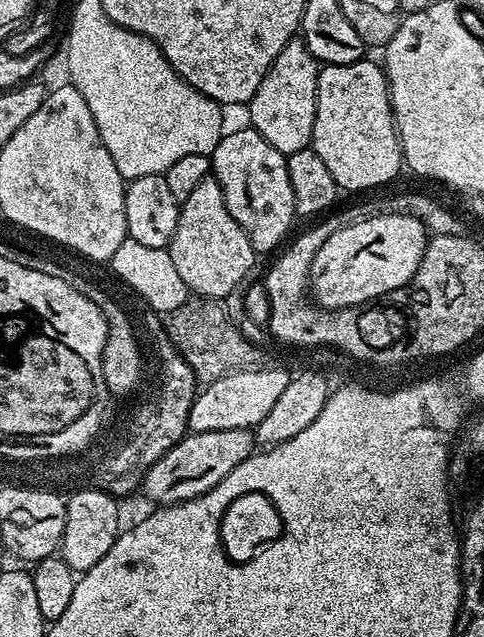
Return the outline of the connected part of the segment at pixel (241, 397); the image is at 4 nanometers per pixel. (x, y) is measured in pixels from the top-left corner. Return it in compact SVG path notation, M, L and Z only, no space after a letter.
M279 366L271 368L244 368L232 371L218 380L207 383L194 399L190 411L190 432L207 432L208 430L253 429L272 410L272 406L284 394L291 373Z

